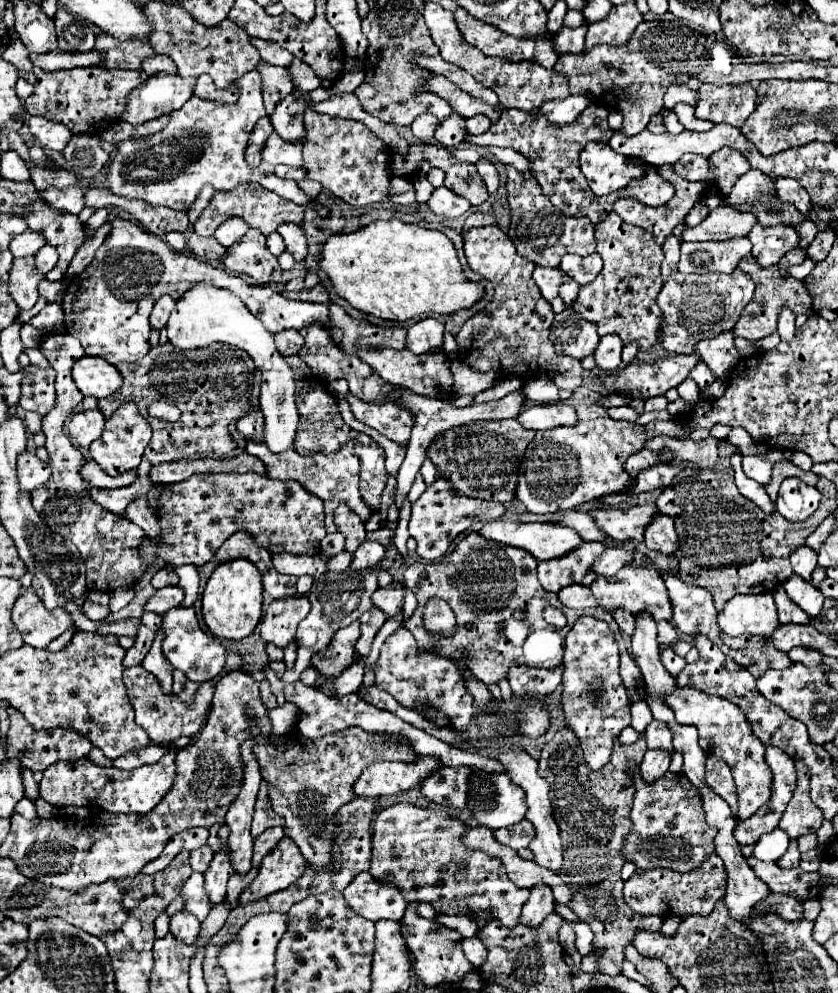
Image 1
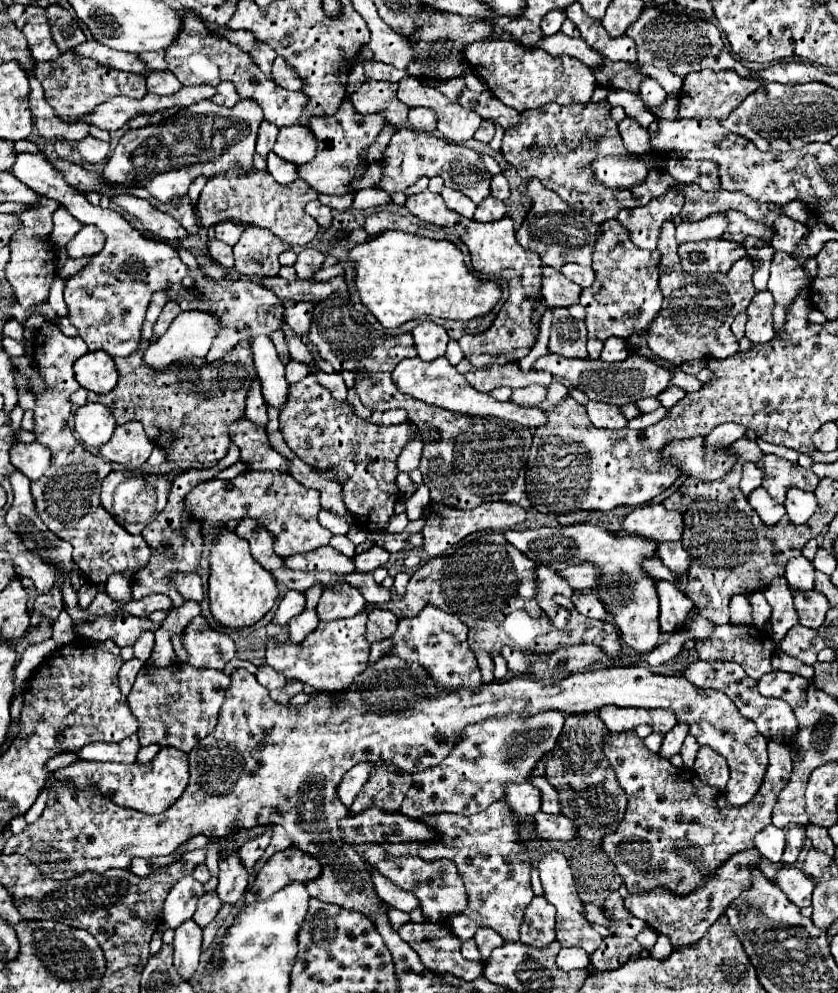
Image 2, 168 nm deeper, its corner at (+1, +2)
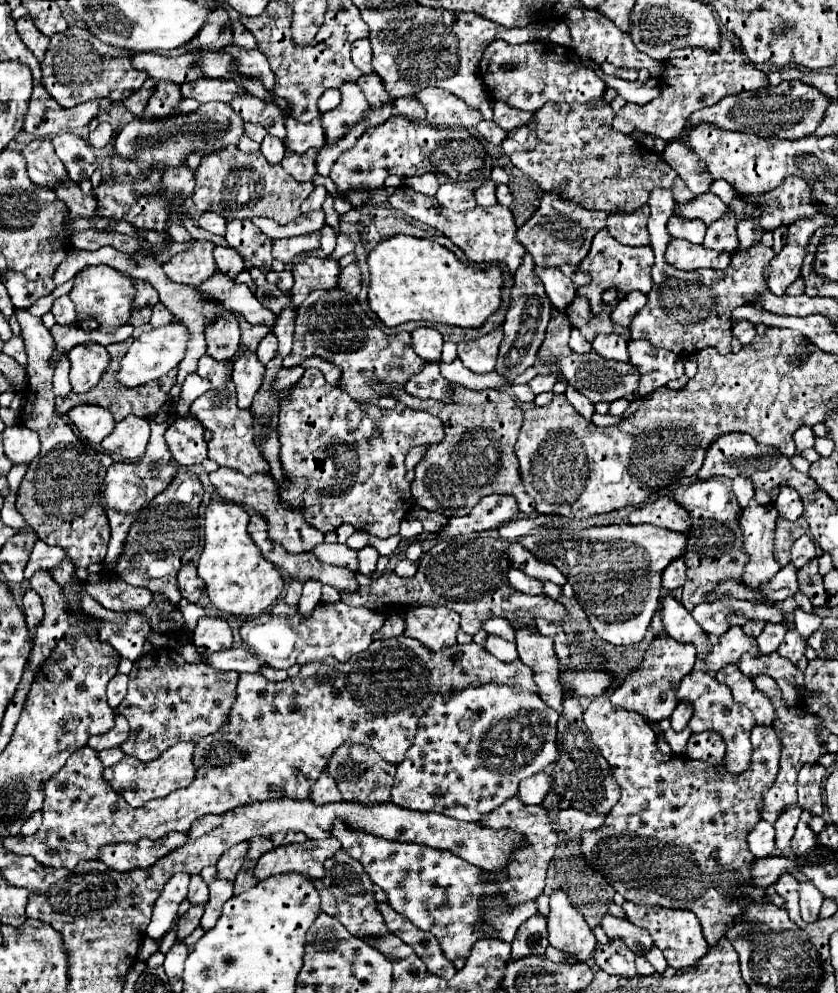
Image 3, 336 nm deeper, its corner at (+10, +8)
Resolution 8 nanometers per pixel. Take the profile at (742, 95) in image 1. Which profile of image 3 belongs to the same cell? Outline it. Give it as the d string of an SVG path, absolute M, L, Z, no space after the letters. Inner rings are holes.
M721 37L721 49L719 51L707 51L707 49L679 49L671 53L671 57L665 61L665 73L661 77L661 93L657 99L649 101L647 105L633 105L627 103L623 109L615 113L613 129L621 133L631 133L633 129L639 129L643 133L659 135L665 141L673 141L681 129L685 127L685 119L703 107L715 105L727 95L735 95L741 91L761 89L767 85L767 77L761 69L753 67L745 61L743 53L733 47L733 43L725 37Z

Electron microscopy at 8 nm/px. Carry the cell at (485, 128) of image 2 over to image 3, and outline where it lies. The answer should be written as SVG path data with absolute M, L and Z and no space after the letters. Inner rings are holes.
M481 121L473 131L491 145L501 145L501 141L507 137L507 131L499 129L499 125L495 125L493 121Z

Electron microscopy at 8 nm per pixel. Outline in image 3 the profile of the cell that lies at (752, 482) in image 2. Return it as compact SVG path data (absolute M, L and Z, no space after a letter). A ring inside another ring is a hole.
M735 477L731 489L733 489L733 493L735 493L735 497L737 497L737 501L739 501L741 507L747 507L747 503L755 495L755 489L753 489L751 481L747 481L747 477Z

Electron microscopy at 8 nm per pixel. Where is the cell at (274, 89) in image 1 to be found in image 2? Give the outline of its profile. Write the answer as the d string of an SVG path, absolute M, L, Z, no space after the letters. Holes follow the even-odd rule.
M256 41L256 45L254 45L252 51L250 51L250 57L252 57L254 63L264 71L264 75L272 77L272 75L270 75L270 69L272 69L272 61L276 59L276 51L274 51L268 43Z

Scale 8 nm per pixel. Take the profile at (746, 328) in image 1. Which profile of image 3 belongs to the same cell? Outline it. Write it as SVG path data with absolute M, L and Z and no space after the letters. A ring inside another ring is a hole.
M737 321L737 323L733 323L731 331L733 331L733 335L735 335L743 345L751 343L751 341L755 339L755 335L757 335L757 333L755 333L755 325L749 323L749 321Z

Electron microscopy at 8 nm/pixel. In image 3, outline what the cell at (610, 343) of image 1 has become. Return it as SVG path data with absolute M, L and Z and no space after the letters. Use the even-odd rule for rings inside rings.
M599 335L595 337L595 341L591 343L593 351L599 353L605 359L613 359L613 361L629 361L629 353L627 353L627 341L617 335Z

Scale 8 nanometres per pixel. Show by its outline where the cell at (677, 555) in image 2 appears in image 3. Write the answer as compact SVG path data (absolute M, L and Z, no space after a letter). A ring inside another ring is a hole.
M679 557L677 561L671 561L671 565L667 565L667 569L663 571L661 579L663 579L663 587L667 591L673 591L677 587L681 587L685 583L685 561L683 557Z

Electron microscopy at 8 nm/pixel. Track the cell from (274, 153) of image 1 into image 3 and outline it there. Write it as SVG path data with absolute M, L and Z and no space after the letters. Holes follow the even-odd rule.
M293 117L285 119L285 149L295 151L295 153L305 153L311 147L323 147L325 145L325 133L321 127L321 121L311 121L311 123L299 123Z

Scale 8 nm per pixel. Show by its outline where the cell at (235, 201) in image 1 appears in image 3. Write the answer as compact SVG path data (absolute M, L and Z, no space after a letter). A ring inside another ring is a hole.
M235 145L203 157L195 173L195 181L193 203L199 211L213 211L225 219L267 217L279 225L287 225L301 215L299 207L315 187L313 183L293 181L293 177L289 177L281 165L269 165L261 153L247 155Z

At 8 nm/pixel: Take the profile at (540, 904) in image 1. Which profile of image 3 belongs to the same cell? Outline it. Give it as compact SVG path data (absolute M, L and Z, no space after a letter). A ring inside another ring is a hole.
M535 913L535 917L529 917L515 935L515 941L511 943L513 959L521 959L527 955L543 955L547 949L547 919L541 913Z

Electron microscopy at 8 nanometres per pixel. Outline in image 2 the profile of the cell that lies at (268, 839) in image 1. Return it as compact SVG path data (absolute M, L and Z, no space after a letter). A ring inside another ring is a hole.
M274 827L274 833L272 833L272 841L270 841L268 849L264 851L262 859L256 863L256 871L262 867L262 863L264 863L266 859L270 859L274 853L278 853L278 851L284 851L284 849L288 849L288 847L294 847L294 841L292 841L292 839L286 835L284 827Z

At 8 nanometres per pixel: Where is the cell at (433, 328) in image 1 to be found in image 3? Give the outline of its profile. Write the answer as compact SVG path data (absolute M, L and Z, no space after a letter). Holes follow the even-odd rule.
M417 327L413 333L413 349L425 361L439 361L443 335L433 327Z

